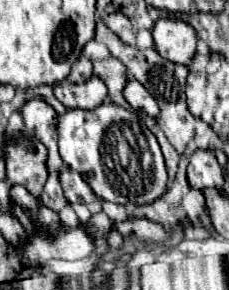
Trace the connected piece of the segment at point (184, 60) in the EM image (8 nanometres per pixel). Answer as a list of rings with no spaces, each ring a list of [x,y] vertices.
[[[159,19],[153,27],[153,39],[159,55],[173,63],[189,65],[195,47],[197,47],[197,33],[191,25],[181,19]]]

